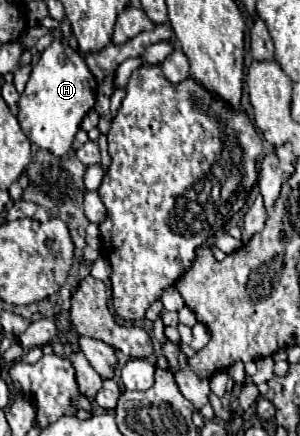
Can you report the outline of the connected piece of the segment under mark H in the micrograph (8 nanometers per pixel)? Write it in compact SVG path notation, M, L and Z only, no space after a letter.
M54 41L42 51L36 67L32 67L26 89L18 101L18 123L24 135L38 147L54 155L64 155L72 147L84 115L94 107L96 87L96 79L88 71L82 55L62 41Z

